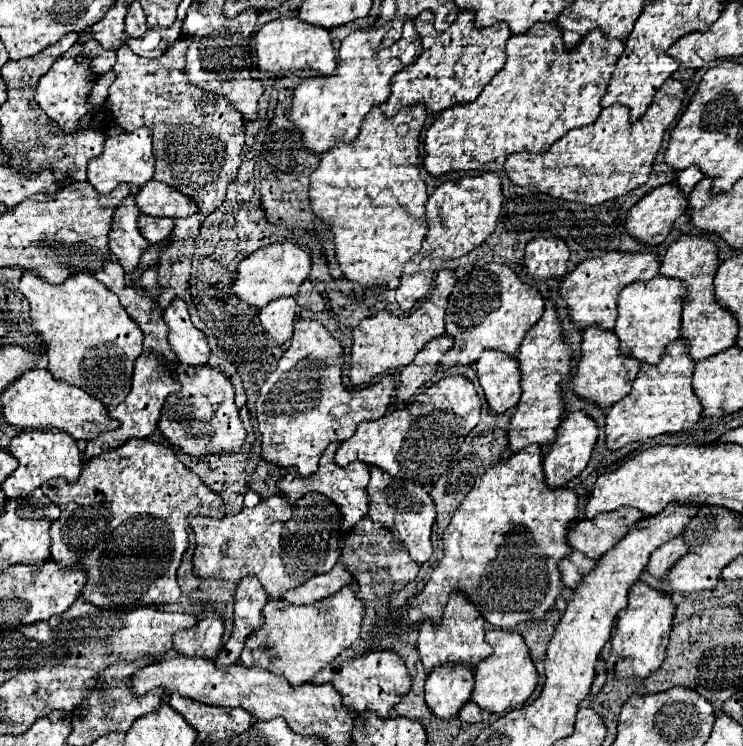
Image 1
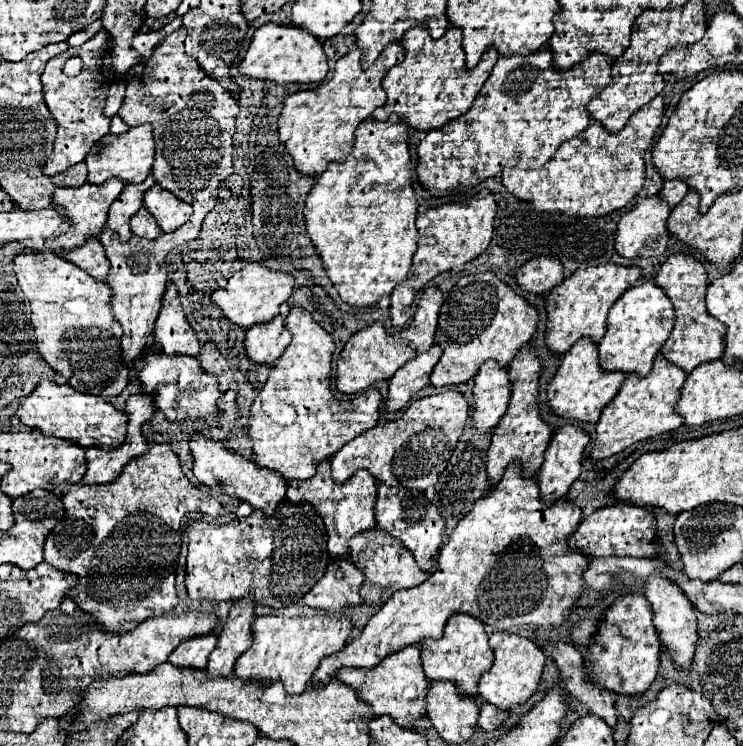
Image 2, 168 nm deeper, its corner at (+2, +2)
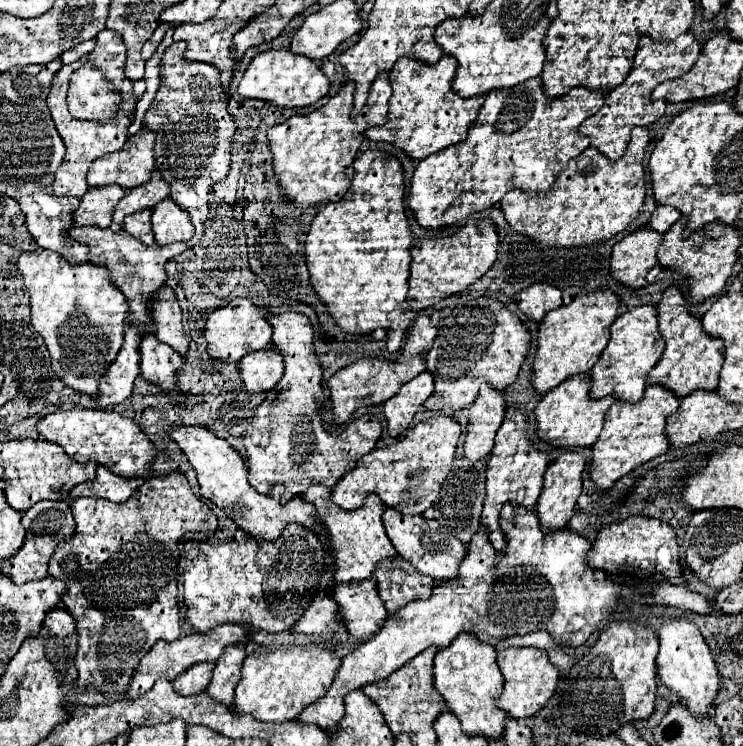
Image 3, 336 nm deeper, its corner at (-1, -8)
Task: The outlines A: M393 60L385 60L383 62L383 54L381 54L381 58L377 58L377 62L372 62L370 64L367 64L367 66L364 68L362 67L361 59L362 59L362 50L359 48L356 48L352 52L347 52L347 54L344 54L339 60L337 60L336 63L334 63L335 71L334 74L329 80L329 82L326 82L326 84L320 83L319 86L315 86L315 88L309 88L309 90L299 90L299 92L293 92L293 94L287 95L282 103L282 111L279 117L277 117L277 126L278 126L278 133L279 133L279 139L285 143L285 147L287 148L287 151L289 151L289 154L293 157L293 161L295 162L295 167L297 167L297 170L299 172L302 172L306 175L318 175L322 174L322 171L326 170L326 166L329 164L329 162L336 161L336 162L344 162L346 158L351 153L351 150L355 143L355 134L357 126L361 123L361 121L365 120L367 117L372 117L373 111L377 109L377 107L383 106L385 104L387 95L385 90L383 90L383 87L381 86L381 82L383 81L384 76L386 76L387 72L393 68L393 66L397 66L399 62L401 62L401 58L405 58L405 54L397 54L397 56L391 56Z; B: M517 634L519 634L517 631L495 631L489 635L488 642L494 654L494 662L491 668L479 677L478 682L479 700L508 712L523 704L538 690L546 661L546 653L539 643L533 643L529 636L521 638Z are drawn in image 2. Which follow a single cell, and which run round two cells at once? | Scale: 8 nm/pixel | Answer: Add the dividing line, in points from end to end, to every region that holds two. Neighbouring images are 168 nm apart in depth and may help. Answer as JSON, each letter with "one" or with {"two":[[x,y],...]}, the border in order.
{"A":"one","B":"one"}

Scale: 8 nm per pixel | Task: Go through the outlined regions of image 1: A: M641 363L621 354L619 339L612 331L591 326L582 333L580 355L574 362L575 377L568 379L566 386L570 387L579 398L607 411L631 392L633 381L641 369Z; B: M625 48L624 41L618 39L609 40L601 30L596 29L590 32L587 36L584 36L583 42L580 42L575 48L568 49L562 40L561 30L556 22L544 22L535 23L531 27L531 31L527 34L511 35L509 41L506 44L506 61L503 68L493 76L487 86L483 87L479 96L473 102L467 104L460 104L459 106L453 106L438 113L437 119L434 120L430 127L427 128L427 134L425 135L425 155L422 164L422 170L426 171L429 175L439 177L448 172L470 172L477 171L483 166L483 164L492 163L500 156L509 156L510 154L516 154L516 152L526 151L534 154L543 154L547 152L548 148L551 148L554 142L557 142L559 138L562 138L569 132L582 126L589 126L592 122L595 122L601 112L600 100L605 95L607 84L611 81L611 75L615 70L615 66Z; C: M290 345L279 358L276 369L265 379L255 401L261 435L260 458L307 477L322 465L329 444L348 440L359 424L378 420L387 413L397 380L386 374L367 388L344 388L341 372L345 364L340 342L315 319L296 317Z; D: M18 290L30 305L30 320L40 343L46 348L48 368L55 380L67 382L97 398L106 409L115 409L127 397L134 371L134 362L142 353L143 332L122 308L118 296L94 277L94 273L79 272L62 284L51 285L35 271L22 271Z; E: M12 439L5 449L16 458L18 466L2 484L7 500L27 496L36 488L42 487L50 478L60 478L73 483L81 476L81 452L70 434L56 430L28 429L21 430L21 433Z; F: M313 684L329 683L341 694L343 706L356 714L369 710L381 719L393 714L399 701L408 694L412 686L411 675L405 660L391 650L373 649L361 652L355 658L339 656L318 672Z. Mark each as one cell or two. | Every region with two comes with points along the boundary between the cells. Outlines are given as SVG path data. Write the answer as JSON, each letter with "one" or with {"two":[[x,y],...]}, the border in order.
{"A":"one","B":"one","C":"one","D":"one","E":"one","F":"one"}

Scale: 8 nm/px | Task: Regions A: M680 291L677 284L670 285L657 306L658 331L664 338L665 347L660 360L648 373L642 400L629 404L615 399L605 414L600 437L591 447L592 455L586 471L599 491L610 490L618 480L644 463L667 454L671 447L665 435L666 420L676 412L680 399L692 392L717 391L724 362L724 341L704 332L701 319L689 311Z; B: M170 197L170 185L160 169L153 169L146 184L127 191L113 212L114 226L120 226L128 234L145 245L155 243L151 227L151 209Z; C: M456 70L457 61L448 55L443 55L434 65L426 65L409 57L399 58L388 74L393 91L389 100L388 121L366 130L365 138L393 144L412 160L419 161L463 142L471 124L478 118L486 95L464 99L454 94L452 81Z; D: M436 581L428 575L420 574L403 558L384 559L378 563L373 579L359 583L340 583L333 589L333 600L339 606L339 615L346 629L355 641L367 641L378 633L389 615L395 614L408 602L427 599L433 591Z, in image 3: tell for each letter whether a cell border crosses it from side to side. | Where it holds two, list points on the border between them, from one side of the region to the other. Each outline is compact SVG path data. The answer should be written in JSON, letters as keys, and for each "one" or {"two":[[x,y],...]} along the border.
{"A":{"two":[[647,385],[660,383],[679,399]]},"B":{"two":[[150,210],[139,209],[130,213],[122,220],[121,226]]},"C":"one","D":{"two":[[373,579],[377,584],[378,595],[389,614]]}}

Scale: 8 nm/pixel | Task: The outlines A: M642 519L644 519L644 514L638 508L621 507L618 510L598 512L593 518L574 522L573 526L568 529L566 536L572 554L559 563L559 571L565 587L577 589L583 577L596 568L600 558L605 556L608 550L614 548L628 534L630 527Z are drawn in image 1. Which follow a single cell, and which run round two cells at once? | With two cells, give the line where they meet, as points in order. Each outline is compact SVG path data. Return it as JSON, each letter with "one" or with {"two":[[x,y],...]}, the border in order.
{"A":{"two":[[572,549],[578,549],[584,555],[597,561]]}}

